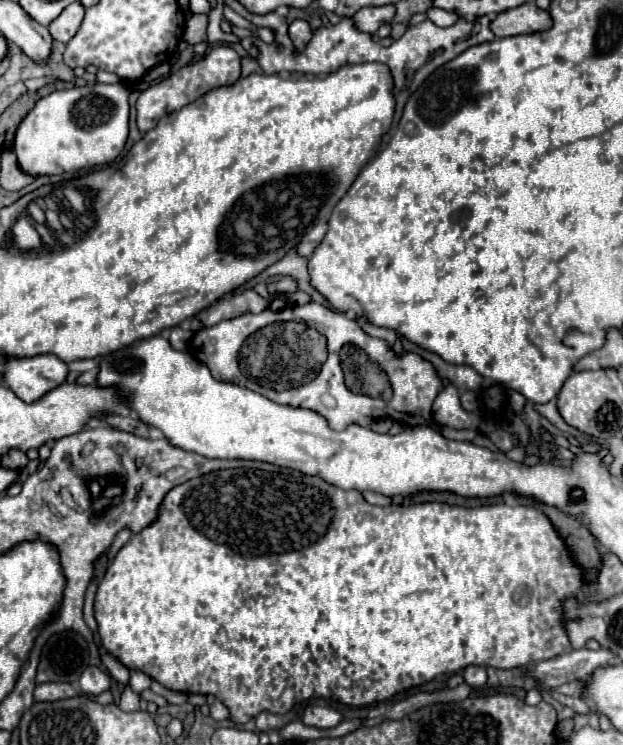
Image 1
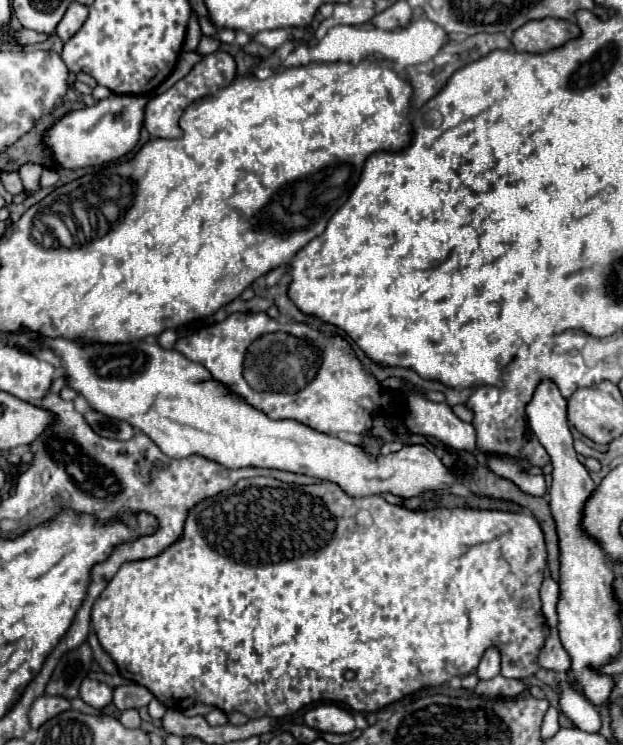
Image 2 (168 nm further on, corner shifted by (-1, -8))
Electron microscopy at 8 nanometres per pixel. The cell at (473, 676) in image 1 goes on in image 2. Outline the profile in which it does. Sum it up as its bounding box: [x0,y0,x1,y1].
[477,648,499,680]

